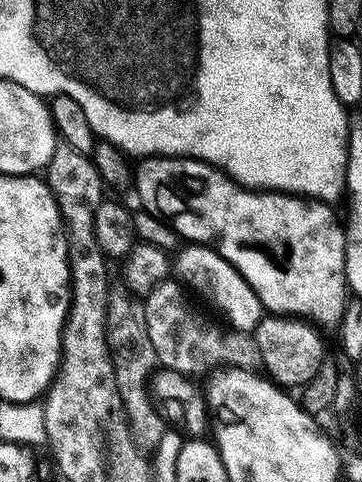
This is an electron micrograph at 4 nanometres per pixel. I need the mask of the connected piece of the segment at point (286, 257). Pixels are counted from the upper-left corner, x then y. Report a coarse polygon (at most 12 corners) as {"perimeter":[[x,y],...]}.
{"perimeter":[[183,156],[134,191],[211,246],[276,316],[339,323],[345,227],[329,203],[245,188]]}

